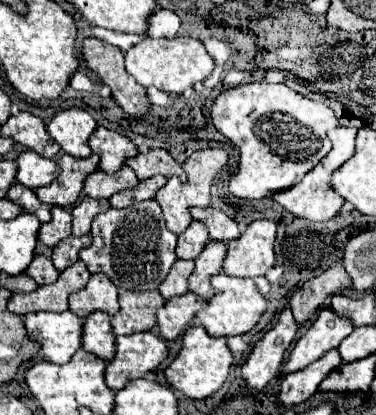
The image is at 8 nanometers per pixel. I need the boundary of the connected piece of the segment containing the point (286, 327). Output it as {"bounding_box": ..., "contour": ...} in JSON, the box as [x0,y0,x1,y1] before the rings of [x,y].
{"bounding_box":[241,308,297,392],"contour":[[[285,308],[273,330],[269,330],[255,344],[247,362],[241,366],[241,376],[253,392],[263,392],[269,380],[277,376],[285,352],[295,340],[295,334],[297,334],[297,324],[293,320],[291,310]]]}

